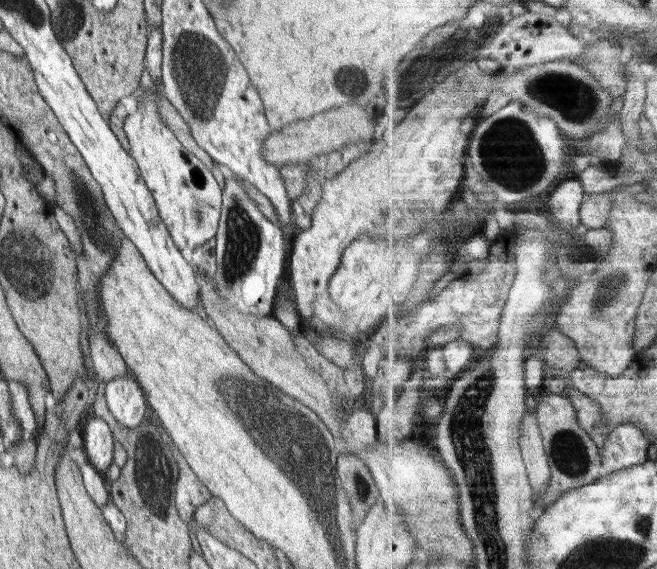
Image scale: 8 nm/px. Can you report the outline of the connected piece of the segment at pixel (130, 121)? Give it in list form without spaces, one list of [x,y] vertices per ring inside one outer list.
[[[144,72],[138,89],[138,91],[144,91],[144,98],[137,102],[138,106],[132,114],[127,114],[123,129],[129,142],[128,151],[136,160],[148,190],[152,192],[160,218],[166,224],[177,250],[189,257],[199,246],[216,236],[221,217],[222,189],[210,169],[195,154],[188,151],[177,136],[174,136],[174,132],[162,122],[160,100],[158,100],[158,97],[164,97],[162,82],[162,78],[154,80],[154,78],[147,77],[147,73]]]

